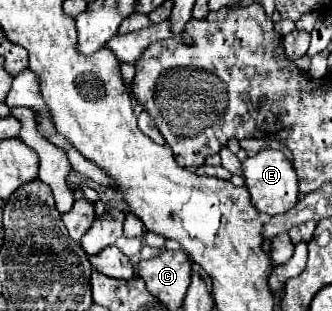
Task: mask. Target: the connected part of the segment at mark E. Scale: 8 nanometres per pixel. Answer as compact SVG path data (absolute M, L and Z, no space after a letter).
M262 150L258 154L252 154L242 162L242 172L244 172L246 186L250 190L250 196L252 196L252 204L256 206L258 212L274 216L274 214L284 214L296 206L296 202L298 202L298 176L292 168L292 162L284 156L284 152Z

